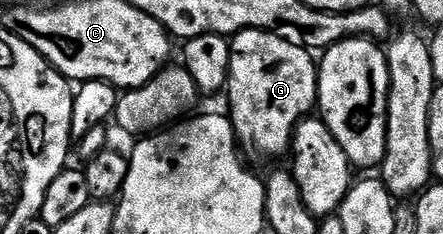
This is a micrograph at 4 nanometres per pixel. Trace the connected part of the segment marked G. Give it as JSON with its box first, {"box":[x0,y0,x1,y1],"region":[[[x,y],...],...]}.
{"box":[225,28,318,156],"region":[[[255,28],[230,40],[230,79],[225,91],[230,92],[228,115],[243,149],[251,148],[258,156],[282,156],[291,151],[298,123],[315,111],[318,102],[318,64],[310,56],[307,49]]]}

